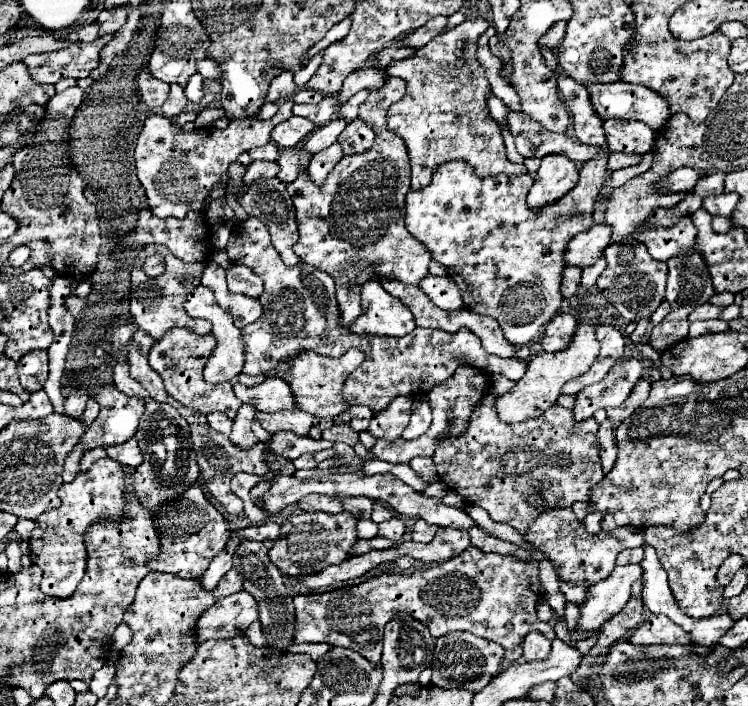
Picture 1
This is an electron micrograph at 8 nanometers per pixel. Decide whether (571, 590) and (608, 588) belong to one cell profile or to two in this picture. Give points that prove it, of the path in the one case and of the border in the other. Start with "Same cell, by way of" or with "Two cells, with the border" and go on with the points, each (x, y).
Two cells, with the border (580, 607), (580, 604), (583, 604), (587, 600), (587, 595), (590, 591), (591, 585)

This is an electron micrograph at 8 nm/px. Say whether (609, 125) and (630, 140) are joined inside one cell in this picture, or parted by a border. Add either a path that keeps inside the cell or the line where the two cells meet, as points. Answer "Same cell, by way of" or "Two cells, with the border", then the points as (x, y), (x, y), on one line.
Same cell, by way of (618, 133)

